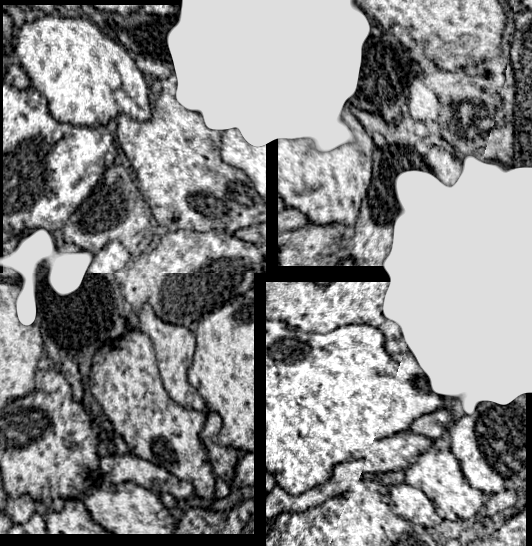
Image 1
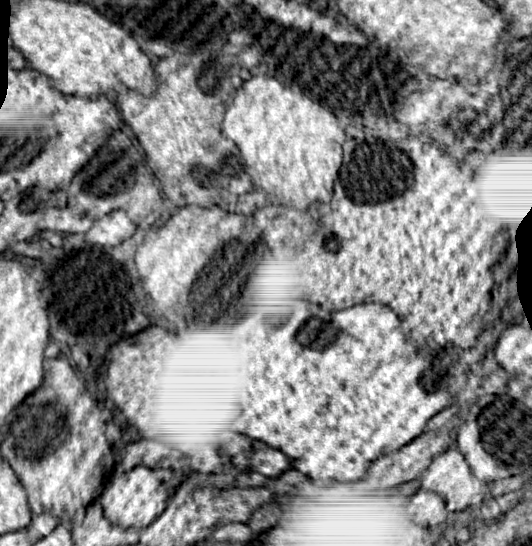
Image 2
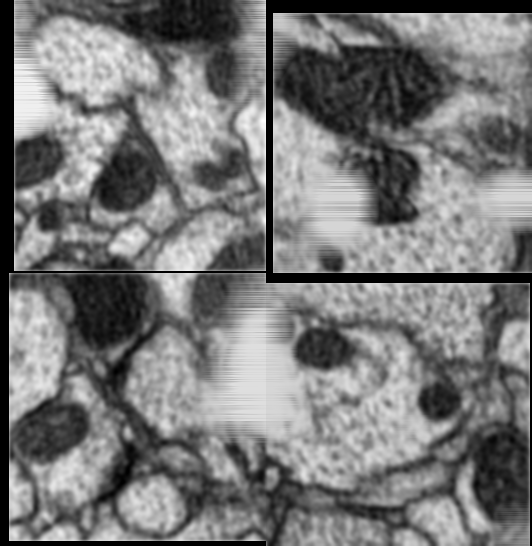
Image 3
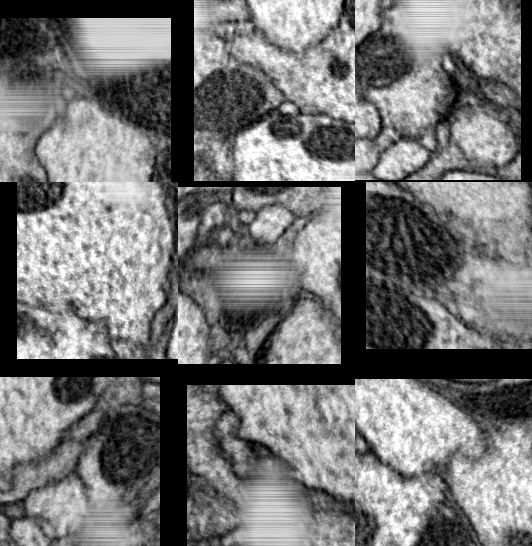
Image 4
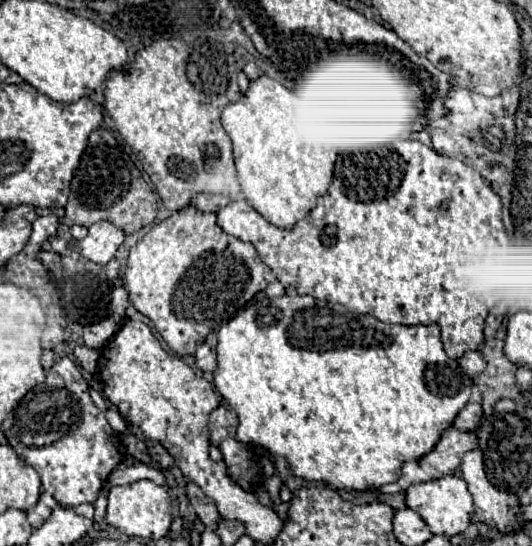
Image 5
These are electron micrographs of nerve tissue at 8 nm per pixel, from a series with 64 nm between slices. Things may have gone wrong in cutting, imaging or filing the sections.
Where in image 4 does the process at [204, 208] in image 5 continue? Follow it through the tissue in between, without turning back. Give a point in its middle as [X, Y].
[226, 30]

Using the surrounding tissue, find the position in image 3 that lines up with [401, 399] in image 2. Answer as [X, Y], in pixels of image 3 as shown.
[400, 419]

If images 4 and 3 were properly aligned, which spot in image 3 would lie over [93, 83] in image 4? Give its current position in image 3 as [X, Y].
[282, 84]

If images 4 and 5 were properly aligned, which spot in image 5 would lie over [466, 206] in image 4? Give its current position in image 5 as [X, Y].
[447, 43]

